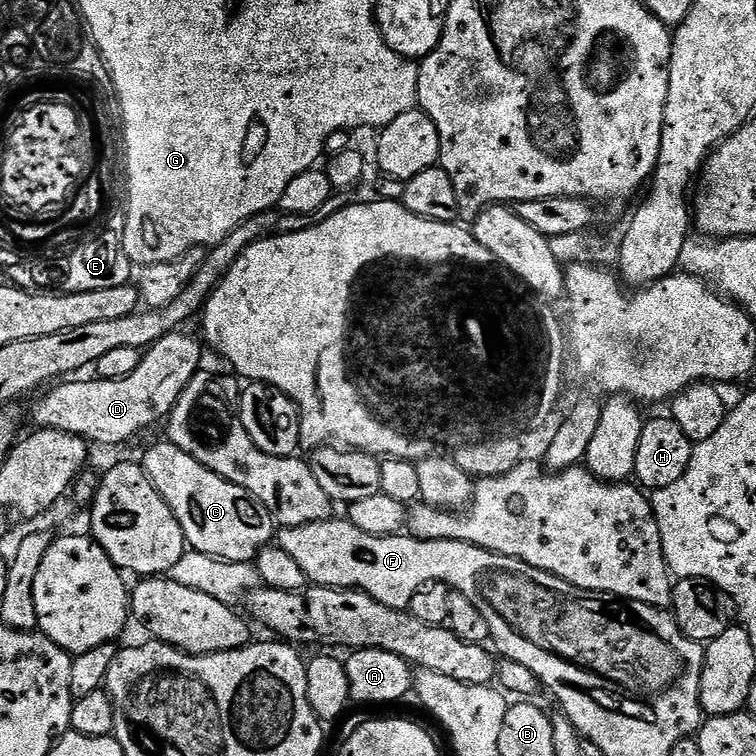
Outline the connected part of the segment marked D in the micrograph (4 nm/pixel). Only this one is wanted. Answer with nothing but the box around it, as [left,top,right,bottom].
[35,330,205,445]

